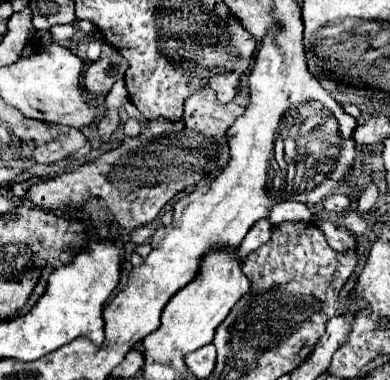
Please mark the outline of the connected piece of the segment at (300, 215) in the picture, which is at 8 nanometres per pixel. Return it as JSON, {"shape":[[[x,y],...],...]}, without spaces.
{"shape":[[[281,201],[277,205],[273,205],[271,209],[271,219],[273,225],[281,223],[281,221],[307,221],[313,223],[313,213],[307,205],[297,203],[297,201]]]}

